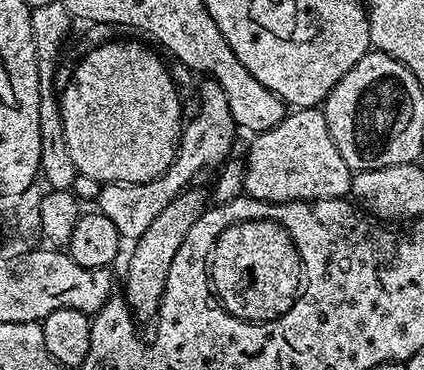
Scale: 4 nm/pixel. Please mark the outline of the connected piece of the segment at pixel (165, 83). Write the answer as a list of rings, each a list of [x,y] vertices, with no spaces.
[[[103,42],[97,48],[87,50],[84,58],[79,63],[74,63],[71,78],[61,90],[61,105],[63,113],[63,124],[65,140],[69,146],[69,153],[73,158],[73,164],[76,165],[78,173],[84,178],[92,178],[98,184],[109,182],[121,182],[130,184],[132,182],[148,182],[154,178],[159,178],[165,171],[171,167],[175,159],[175,153],[179,151],[179,139],[182,135],[185,125],[185,115],[183,113],[183,102],[179,97],[179,91],[175,82],[171,78],[171,71],[168,63],[162,62],[153,51],[147,46],[142,46],[139,42]]]

